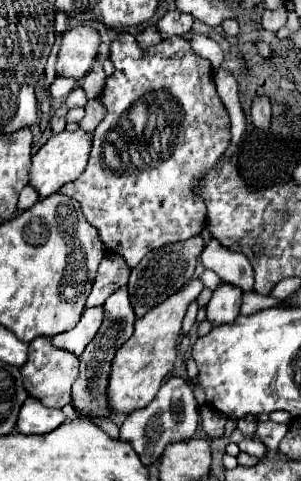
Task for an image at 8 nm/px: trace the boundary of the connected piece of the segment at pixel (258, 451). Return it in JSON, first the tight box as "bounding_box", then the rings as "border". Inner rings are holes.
{"bounding_box":[238,437,266,461],"border":[[[246,437],[246,439],[242,439],[242,441],[238,443],[238,447],[240,447],[240,451],[244,451],[244,453],[248,453],[248,455],[256,457],[258,461],[266,459],[266,447],[264,447],[264,445],[262,445],[258,439]]]}

